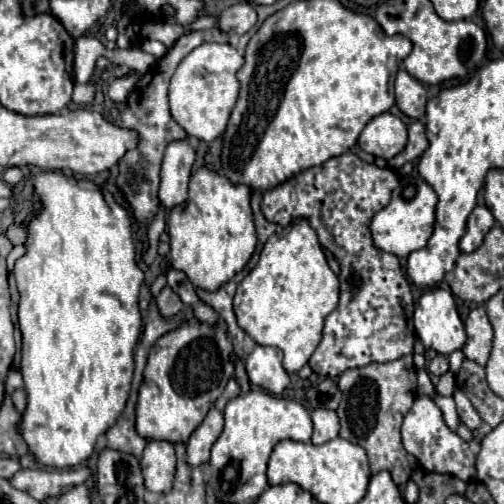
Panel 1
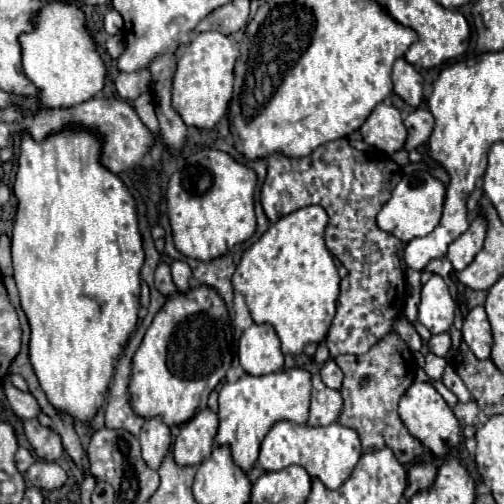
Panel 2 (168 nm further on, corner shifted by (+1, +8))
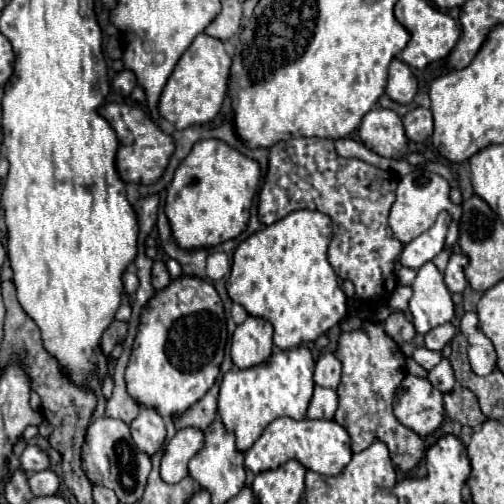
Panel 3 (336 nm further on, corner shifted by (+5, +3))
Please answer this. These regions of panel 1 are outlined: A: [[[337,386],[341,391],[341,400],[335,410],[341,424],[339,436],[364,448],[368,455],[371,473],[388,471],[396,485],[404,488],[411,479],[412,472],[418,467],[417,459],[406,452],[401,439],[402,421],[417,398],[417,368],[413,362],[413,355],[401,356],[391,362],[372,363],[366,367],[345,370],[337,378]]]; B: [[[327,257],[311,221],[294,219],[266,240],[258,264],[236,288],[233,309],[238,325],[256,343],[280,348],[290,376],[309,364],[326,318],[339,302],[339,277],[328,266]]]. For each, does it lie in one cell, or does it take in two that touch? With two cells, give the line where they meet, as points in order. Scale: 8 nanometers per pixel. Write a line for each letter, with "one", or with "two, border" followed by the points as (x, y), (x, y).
A: one
B: one

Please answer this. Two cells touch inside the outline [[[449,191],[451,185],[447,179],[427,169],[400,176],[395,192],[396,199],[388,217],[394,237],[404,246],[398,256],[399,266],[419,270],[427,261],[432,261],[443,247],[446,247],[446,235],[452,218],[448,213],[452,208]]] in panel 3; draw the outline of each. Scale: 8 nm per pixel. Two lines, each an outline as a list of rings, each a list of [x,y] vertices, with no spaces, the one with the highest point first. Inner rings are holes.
[[[427,169],[413,171],[405,176],[400,176],[395,192],[396,199],[388,217],[388,223],[394,237],[405,246],[419,237],[421,233],[425,233],[435,223],[438,215],[452,208],[449,191],[451,191],[451,185],[447,179],[435,172],[427,171]]]
[[[448,211],[437,216],[435,223],[425,233],[403,247],[397,263],[399,266],[419,270],[427,261],[432,261],[445,246],[449,222]]]

